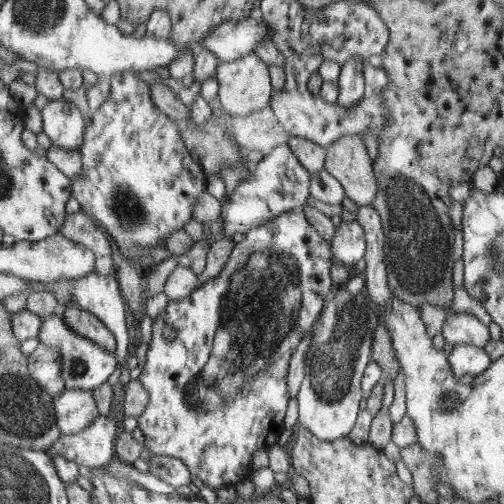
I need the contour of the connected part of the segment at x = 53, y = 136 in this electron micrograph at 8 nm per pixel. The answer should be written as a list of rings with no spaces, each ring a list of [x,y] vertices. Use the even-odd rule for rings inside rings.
[[[64,99],[49,101],[41,110],[43,132],[52,146],[63,149],[77,149],[84,142],[87,131],[87,116],[78,105]]]

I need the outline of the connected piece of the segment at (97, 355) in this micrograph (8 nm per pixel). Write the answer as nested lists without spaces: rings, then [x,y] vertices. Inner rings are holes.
[[[59,311],[42,319],[42,325],[40,325],[40,331],[38,331],[38,339],[40,343],[60,350],[60,362],[63,363],[63,379],[68,389],[92,391],[106,382],[108,376],[116,368],[116,358],[112,356],[112,352],[92,342],[91,339],[84,337],[84,335],[73,331],[64,322]]]

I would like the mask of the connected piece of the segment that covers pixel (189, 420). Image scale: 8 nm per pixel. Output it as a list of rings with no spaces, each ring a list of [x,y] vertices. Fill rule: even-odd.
[[[302,208],[282,213],[274,219],[264,222],[264,225],[259,228],[252,229],[245,234],[243,241],[235,243],[230,257],[228,257],[224,268],[216,278],[210,278],[198,289],[194,289],[194,292],[186,298],[169,301],[166,309],[153,321],[155,341],[150,342],[150,347],[146,349],[146,361],[144,361],[144,366],[142,366],[138,378],[142,386],[148,391],[147,408],[137,417],[139,427],[137,434],[144,446],[146,445],[151,455],[179,459],[188,468],[190,475],[198,477],[205,486],[213,490],[218,490],[222,485],[236,486],[237,482],[244,480],[250,474],[250,470],[254,470],[250,468],[252,454],[260,448],[278,444],[278,438],[282,435],[282,430],[286,429],[282,428],[284,426],[282,420],[286,416],[286,406],[288,406],[288,391],[290,388],[287,376],[292,357],[300,341],[313,330],[320,318],[320,313],[323,312],[328,296],[336,287],[330,276],[330,268],[335,263],[331,245],[308,223]],[[167,326],[174,327],[176,331],[176,337],[170,342],[166,342],[163,338],[163,332]]]

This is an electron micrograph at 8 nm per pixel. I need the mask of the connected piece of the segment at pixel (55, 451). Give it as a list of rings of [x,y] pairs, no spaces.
[[[102,416],[81,433],[66,435],[54,443],[48,454],[84,465],[91,469],[101,468],[115,456],[114,444],[118,426],[111,416]]]

